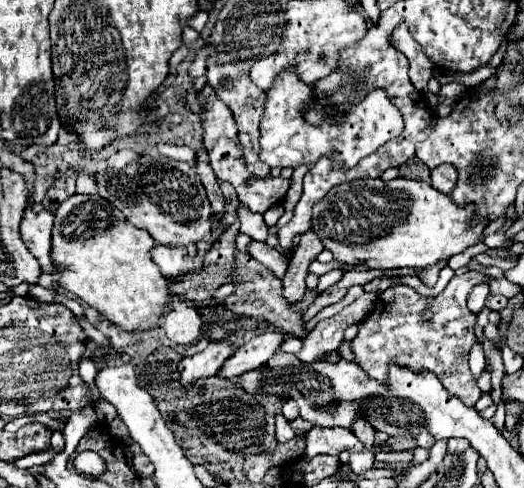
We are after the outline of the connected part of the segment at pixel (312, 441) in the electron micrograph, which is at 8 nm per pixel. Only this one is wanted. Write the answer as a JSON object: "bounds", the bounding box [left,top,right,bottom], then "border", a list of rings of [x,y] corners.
{"bounds":[304,427,362,461],"border":[[[312,427],[306,433],[306,449],[304,449],[304,461],[310,461],[316,455],[338,455],[342,449],[348,449],[352,453],[362,451],[360,439],[342,427],[326,429],[326,427]]]}

